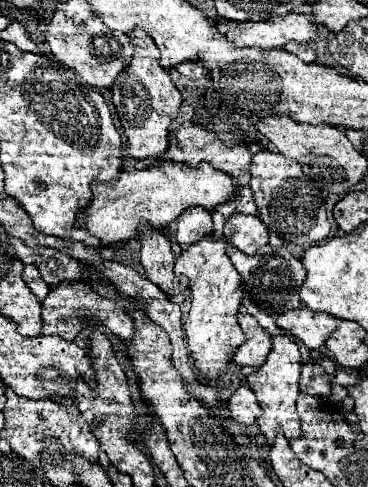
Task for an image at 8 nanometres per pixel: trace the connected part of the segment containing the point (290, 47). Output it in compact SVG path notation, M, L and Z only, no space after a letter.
M293 41L293 43L287 43L283 49L299 55L305 63L313 63L313 61L315 61L315 51L313 51L309 45L301 45L301 43L295 43L295 41Z

